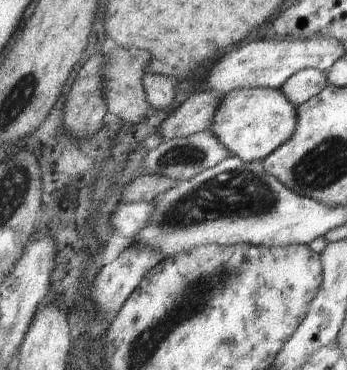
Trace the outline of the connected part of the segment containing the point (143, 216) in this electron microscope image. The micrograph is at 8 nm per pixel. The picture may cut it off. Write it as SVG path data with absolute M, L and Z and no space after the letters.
M140 202L118 204L110 216L110 225L114 234L133 237L150 223L156 203Z

